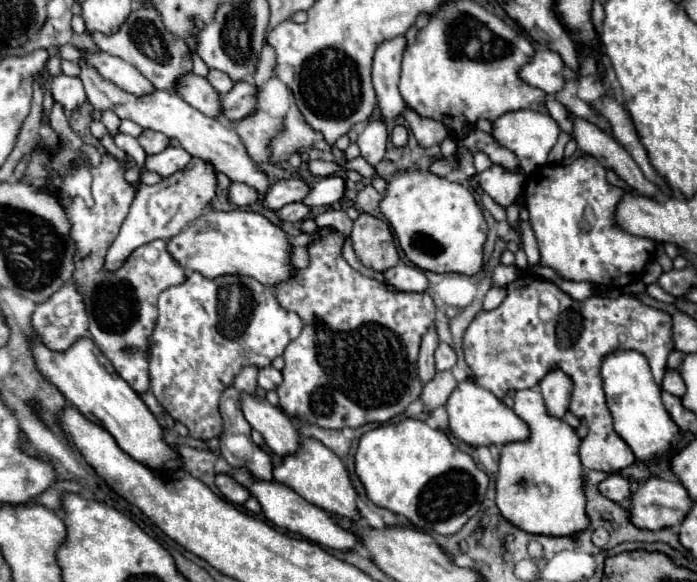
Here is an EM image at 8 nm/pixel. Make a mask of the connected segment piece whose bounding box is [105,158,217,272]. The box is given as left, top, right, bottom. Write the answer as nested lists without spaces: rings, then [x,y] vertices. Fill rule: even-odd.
[[[193,158],[185,170],[167,176],[163,182],[159,182],[155,186],[139,184],[139,167],[136,166],[125,173],[127,182],[137,184],[137,196],[131,204],[131,210],[129,210],[123,226],[121,226],[117,240],[111,244],[111,248],[105,256],[105,268],[109,272],[119,268],[123,264],[123,260],[127,260],[127,256],[135,248],[139,248],[139,246],[143,246],[155,238],[169,240],[171,236],[179,234],[183,228],[187,228],[187,224],[191,224],[191,220],[199,218],[201,212],[215,198],[217,176],[215,176],[215,172],[211,172],[211,168],[207,168],[207,164],[203,164],[203,160]]]

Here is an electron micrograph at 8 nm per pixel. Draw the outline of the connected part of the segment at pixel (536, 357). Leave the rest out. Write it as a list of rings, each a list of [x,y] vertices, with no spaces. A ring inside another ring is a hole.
[[[523,274],[505,288],[505,300],[491,312],[479,312],[479,316],[475,316],[463,336],[465,362],[469,364],[469,368],[473,368],[475,382],[481,388],[493,392],[497,398],[503,398],[507,390],[535,388],[547,372],[551,372],[553,368],[561,368],[573,380],[571,412],[579,420],[585,420],[589,426],[589,434],[581,442],[583,468],[619,472],[631,466],[635,462],[635,456],[633,452],[627,452],[627,444],[613,430],[611,414],[607,410],[603,386],[599,380],[599,364],[603,362],[603,356],[607,356],[615,348],[639,350],[647,356],[655,382],[661,384],[667,356],[673,350],[671,316],[625,294],[619,298],[591,296],[577,302],[561,292],[555,284]],[[545,290],[559,300],[559,316],[551,318],[549,322],[543,322],[539,318],[539,296]],[[631,322],[641,322],[645,326],[645,340],[635,340],[631,336]]]

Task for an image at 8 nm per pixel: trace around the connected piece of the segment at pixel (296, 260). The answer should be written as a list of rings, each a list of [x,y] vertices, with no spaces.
[[[293,248],[291,250],[291,258],[289,258],[289,266],[293,268],[305,268],[307,266],[307,250],[305,248]]]

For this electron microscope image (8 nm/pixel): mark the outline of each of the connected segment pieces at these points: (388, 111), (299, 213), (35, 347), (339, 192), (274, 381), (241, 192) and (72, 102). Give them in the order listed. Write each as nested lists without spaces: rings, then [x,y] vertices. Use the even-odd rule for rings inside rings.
[[[395,36],[391,40],[381,42],[373,56],[373,88],[385,120],[393,120],[405,110],[403,98],[399,96],[397,88],[405,48],[407,48],[405,36]]]
[[[295,202],[295,204],[283,206],[283,208],[277,212],[277,216],[279,216],[281,220],[287,220],[287,222],[301,222],[301,220],[309,218],[309,208],[307,208],[305,204],[301,204],[301,202]]]
[[[29,338],[29,348],[35,360],[35,368],[45,376],[45,380],[55,384],[67,402],[75,404],[83,416],[95,420],[95,424],[103,424],[103,428],[107,428],[107,432],[119,440],[119,446],[125,452],[131,452],[135,460],[141,464],[151,464],[151,468],[159,468],[159,464],[175,464],[175,468],[181,468],[181,460],[165,442],[163,428],[157,418],[149,412],[139,394],[115,372],[113,364],[103,356],[91,338],[79,338],[65,352],[55,352],[45,344]]]
[[[327,176],[319,178],[311,184],[309,194],[303,198],[307,206],[329,206],[337,202],[345,192],[345,182],[339,176]]]
[[[265,366],[259,370],[259,378],[257,378],[257,384],[265,390],[275,390],[279,384],[281,384],[283,376],[279,370],[275,370],[273,366]]]
[[[231,182],[229,192],[227,192],[227,200],[235,206],[249,206],[249,204],[257,202],[259,196],[257,196],[255,188],[251,188],[247,184],[241,184],[241,182]]]
[[[65,74],[51,78],[51,96],[57,104],[63,106],[63,110],[75,110],[87,100],[83,82],[79,78],[71,78]]]

